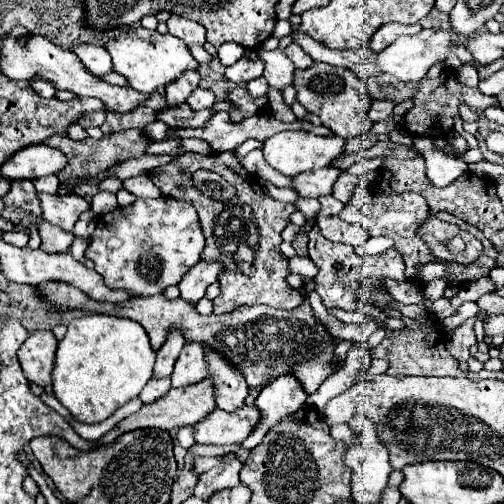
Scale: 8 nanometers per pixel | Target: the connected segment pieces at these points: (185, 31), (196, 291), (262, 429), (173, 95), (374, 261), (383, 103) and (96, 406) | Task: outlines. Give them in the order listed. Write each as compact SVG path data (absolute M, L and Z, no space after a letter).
M171 14L167 26L169 26L169 34L181 38L185 44L199 44L199 46L205 44L205 28L189 18Z
M203 260L195 264L195 268L191 268L177 284L181 290L181 298L189 304L197 304L205 296L205 288L219 280L219 272L221 264L203 262Z
M283 374L271 380L269 384L265 384L255 400L255 406L259 408L261 414L261 422L255 424L253 432L239 446L243 450L255 448L263 440L267 428L275 424L275 420L295 414L305 404L305 400L307 400L307 392L303 390L301 382L293 374Z
M187 70L179 78L175 78L171 84L165 86L165 96L167 96L167 106L173 104L183 104L185 98L195 90L199 84L199 72L197 70Z
M313 226L313 230L309 232L309 238L311 238L309 240L309 258L319 266L319 274L315 276L315 282L317 282L317 294L323 298L323 304L343 308L343 310L359 310L369 318L377 316L379 320L385 320L387 316L379 308L373 308L371 304L369 306L357 306L355 304L355 292L359 290L359 282L363 278L369 278L369 282L373 282L373 284L381 282L383 278L405 280L405 274L403 274L405 262L403 262L401 254L395 248L391 248L385 254L361 258L355 254L355 250L351 246L335 244L335 242L323 238L323 234L319 232L317 226Z
M375 100L371 106L371 120L379 122L379 120L387 120L393 114L395 102L391 100Z
M87 314L69 322L67 334L57 346L51 372L53 394L75 420L97 424L127 400L139 396L153 376L153 362L155 352L141 324L117 316Z

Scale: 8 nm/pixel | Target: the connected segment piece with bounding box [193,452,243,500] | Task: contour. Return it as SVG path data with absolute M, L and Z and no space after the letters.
M229 452L223 456L223 462L215 468L211 468L209 472L199 476L199 482L193 490L193 496L201 498L201 500L209 500L209 496L213 496L213 492L219 492L223 488L233 488L235 484L239 484L239 468L241 468L241 460L239 454Z

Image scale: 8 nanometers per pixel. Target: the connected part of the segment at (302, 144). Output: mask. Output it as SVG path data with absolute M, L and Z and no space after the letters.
M279 132L271 138L265 140L265 160L279 170L285 176L297 176L299 172L307 172L307 170L317 170L317 168L325 168L329 166L341 152L345 150L345 140L341 136L315 136L311 132Z

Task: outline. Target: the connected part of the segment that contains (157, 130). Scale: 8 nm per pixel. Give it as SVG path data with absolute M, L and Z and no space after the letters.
M151 122L143 132L151 140L163 140L163 138L167 138L167 126L163 122Z

